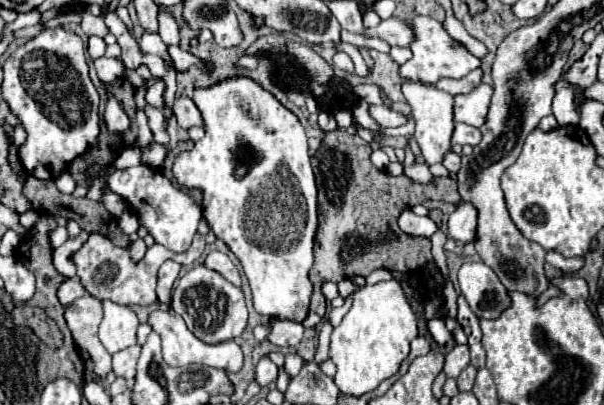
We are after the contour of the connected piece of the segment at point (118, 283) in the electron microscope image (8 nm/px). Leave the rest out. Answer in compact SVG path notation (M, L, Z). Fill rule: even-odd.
M94 232L94 234L88 236L88 240L82 244L82 248L72 256L72 262L76 266L76 276L80 278L82 286L94 298L98 298L98 300L106 300L108 298L108 300L112 300L116 304L126 304L126 306L130 306L130 304L148 306L148 304L154 304L156 302L156 285L160 264L166 258L172 258L172 260L180 262L182 266L188 266L196 258L200 258L202 252L204 252L204 236L202 234L196 234L188 252L176 254L176 252L172 252L172 250L160 246L160 244L154 244L146 252L144 260L132 262L126 248L118 248L118 246L112 244L110 238L106 238L100 232Z

